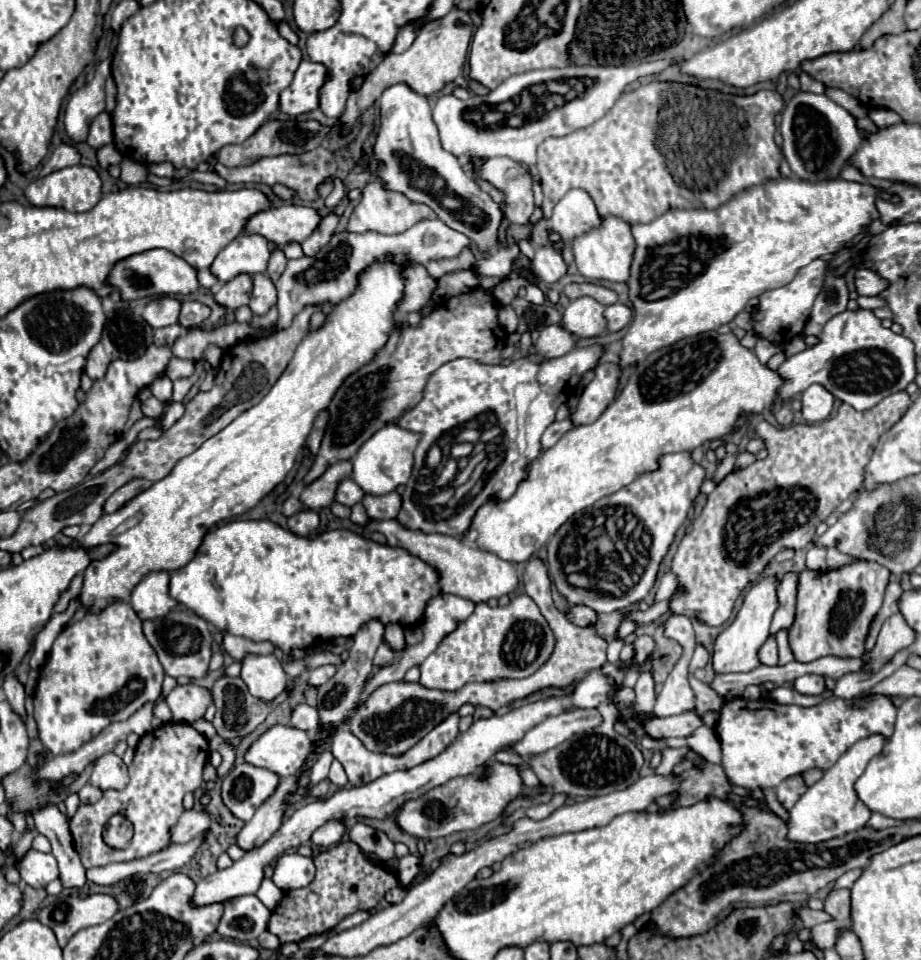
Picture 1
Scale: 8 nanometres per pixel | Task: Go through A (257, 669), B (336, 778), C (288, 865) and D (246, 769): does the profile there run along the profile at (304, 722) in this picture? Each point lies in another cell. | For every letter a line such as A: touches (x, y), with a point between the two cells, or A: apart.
A: apart
B: apart
C: apart
D: apart

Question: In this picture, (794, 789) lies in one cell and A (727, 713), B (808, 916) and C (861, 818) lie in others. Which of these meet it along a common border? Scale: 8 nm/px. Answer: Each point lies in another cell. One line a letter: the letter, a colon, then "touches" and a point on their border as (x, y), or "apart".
A: touches (787, 778)
B: apart
C: touches (799, 798)

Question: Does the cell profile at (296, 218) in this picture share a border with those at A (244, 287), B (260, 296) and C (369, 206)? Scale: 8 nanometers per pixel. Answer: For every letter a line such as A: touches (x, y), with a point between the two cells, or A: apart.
A: apart
B: apart
C: apart

